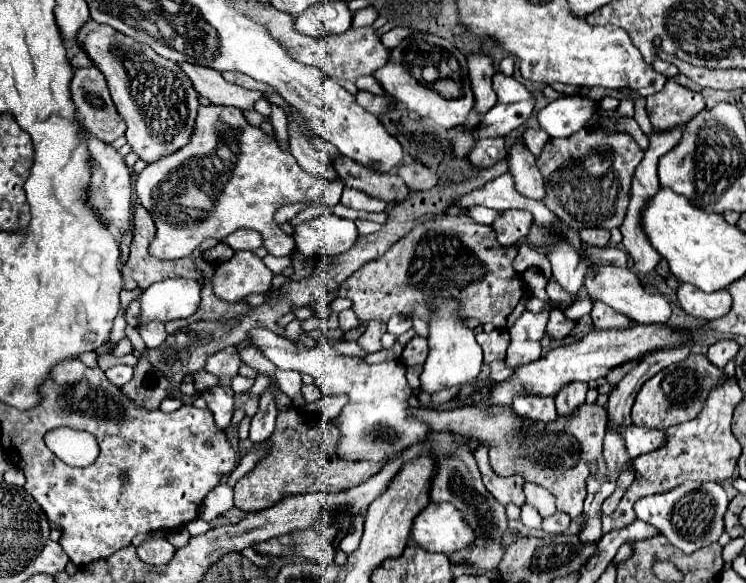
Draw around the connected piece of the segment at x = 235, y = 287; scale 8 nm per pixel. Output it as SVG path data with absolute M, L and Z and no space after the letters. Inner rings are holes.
M236 252L214 274L214 294L222 302L237 303L250 294L272 288L272 270L254 252Z

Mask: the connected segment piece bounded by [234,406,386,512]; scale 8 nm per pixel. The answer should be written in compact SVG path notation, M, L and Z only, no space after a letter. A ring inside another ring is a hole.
M290 406L286 412L278 412L276 430L266 440L266 456L234 486L234 506L240 510L258 512L274 506L276 502L292 494L348 490L378 474L386 464L384 460L380 460L380 464L372 464L368 460L349 461L336 458L336 434L332 436L330 432L332 430L328 426L312 420L312 414L300 410L298 406Z

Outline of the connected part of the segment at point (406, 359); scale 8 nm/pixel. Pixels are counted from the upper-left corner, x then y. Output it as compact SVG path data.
M414 336L402 352L402 362L406 366L422 366L428 356L428 340L422 336Z

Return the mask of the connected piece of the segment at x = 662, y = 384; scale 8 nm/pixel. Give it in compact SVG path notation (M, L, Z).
M690 354L684 362L672 364L644 382L632 406L632 422L646 428L668 428L694 420L704 408L708 392L724 384L724 380L728 380L728 376L724 376L724 368L716 368L704 354Z

